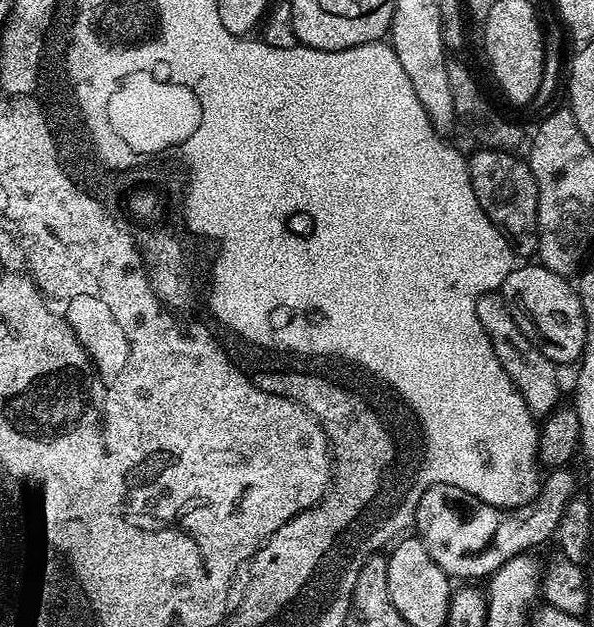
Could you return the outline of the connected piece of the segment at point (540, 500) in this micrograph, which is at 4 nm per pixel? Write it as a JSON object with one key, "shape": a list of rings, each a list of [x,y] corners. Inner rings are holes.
{"shape":[[[552,469],[546,475],[534,502],[524,506],[504,508],[492,504],[470,490],[462,490],[453,484],[437,484],[429,487],[421,496],[419,507],[415,510],[414,529],[425,544],[429,556],[452,579],[479,580],[490,579],[513,556],[534,551],[534,546],[551,542],[555,537],[557,524],[565,508],[576,497],[575,478],[570,469]],[[419,529],[419,530],[418,530]]]}

